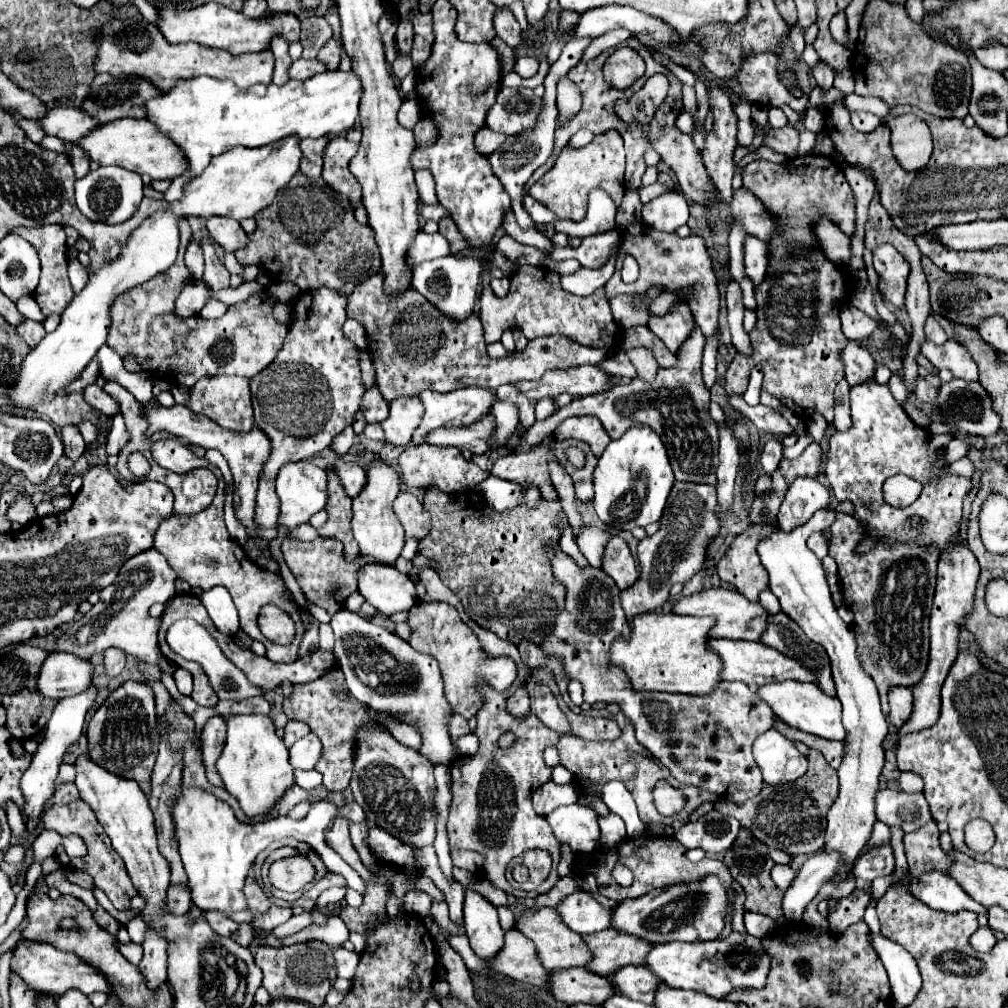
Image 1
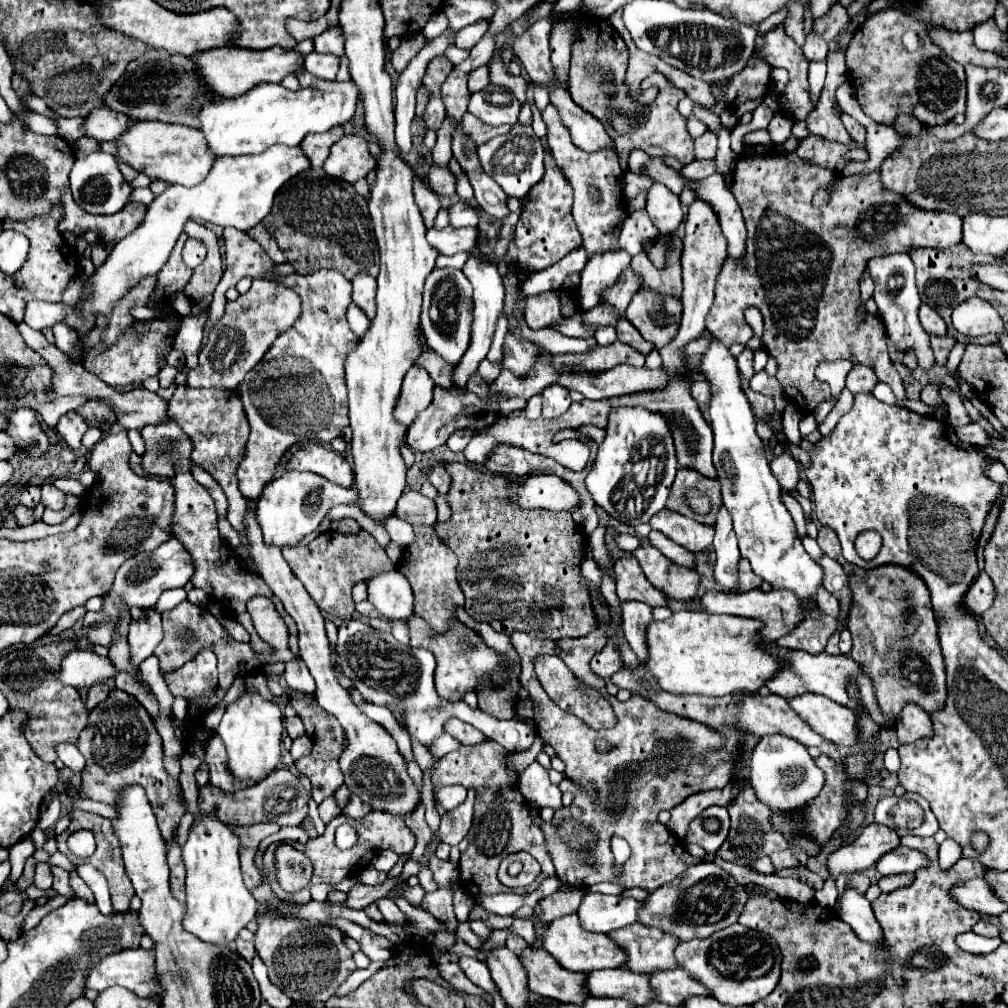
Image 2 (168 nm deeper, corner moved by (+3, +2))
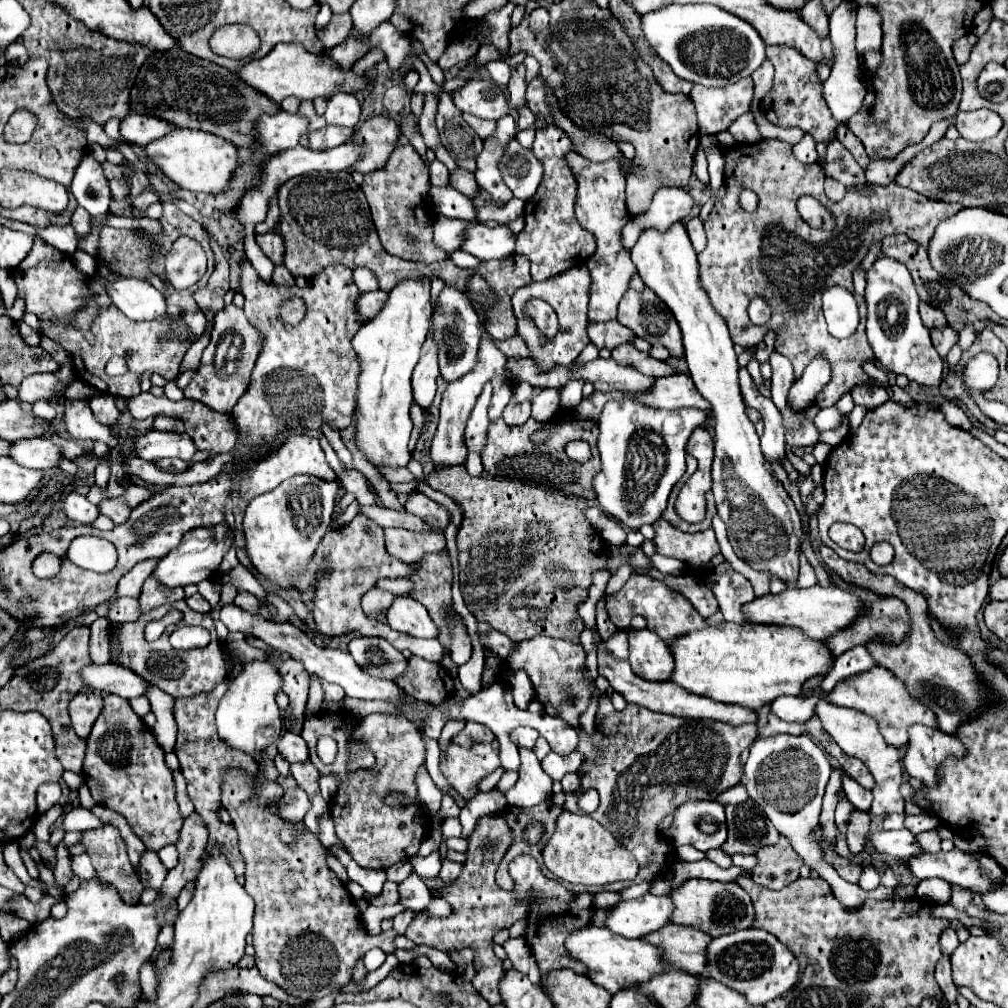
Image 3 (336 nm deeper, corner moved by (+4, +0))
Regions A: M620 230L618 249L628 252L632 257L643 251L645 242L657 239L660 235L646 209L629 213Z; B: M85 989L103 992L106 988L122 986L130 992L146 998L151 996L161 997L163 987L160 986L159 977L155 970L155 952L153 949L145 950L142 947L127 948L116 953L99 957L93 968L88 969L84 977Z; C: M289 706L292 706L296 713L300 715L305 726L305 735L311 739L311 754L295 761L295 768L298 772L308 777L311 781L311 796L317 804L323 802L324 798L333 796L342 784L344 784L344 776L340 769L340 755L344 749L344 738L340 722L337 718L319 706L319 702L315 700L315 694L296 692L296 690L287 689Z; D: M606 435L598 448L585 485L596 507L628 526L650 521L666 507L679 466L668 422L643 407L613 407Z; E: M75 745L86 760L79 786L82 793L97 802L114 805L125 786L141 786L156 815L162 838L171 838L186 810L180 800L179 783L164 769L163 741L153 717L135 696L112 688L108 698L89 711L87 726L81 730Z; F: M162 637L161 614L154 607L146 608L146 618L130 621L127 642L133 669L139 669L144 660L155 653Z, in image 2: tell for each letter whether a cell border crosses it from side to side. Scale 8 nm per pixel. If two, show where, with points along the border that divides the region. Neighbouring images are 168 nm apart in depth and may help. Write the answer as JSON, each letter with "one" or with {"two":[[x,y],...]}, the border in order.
{"A":"one","B":"one","C":"one","D":"one","E":"one","F":"one"}

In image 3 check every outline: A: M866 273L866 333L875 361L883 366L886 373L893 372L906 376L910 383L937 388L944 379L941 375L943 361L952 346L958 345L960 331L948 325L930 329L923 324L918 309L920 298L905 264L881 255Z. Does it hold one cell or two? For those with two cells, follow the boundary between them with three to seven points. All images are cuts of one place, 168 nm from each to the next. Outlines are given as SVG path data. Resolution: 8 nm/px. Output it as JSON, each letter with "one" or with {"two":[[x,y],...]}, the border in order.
{"A":{"two":[[930,329],[929,336],[932,346],[943,359]]}}

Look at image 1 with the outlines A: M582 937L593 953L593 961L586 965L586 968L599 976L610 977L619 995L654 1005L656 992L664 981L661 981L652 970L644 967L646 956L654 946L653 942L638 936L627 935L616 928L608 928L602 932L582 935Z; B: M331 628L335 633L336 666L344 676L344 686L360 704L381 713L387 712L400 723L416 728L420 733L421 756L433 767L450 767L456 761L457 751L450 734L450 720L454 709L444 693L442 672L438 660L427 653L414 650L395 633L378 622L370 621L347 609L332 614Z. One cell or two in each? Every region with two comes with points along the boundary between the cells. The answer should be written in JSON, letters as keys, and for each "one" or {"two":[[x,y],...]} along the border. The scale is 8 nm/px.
{"A":{"two":[[643,966],[632,964],[623,966],[610,977]]},"B":"one"}

